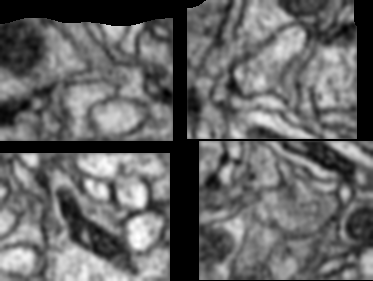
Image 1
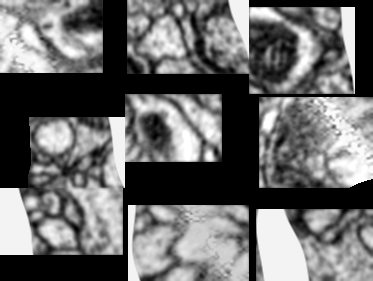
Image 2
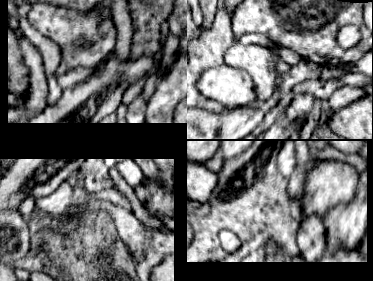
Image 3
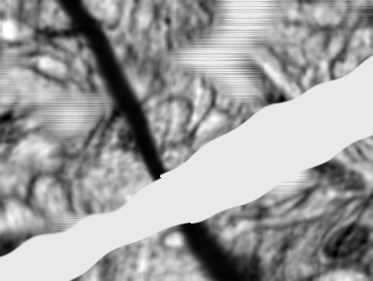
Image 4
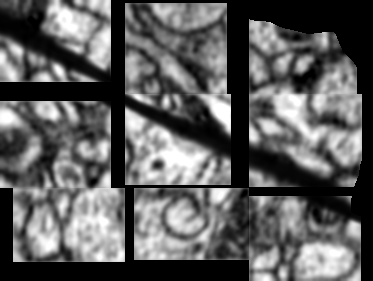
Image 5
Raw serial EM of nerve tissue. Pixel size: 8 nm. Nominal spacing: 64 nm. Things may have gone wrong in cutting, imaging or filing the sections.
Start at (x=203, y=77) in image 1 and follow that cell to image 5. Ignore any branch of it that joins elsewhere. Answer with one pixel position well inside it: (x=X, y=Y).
(x=209, y=50)

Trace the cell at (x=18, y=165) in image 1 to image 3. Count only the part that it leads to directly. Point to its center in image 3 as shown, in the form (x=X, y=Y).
(x=287, y=154)

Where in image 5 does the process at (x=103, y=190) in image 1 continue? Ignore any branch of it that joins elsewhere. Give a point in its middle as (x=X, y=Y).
(x=97, y=149)

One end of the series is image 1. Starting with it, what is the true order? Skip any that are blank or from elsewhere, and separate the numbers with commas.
1, 3, 4, 5, 2

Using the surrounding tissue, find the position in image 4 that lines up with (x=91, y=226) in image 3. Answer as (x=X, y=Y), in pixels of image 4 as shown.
(x=260, y=241)

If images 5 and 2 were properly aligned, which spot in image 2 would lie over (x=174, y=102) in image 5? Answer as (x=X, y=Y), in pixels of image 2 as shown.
(x=142, y=147)

